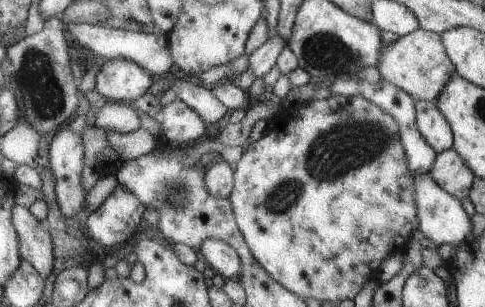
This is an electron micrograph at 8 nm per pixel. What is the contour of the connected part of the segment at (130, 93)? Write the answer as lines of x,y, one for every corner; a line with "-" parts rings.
119,57
108,60
96,76
94,95
130,104
143,96
152,84
152,74
137,61

